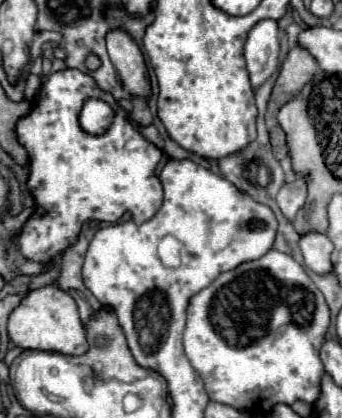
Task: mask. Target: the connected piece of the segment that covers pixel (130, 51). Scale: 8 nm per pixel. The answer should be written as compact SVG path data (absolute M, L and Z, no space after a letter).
M111 31L107 35L107 51L125 89L135 97L149 97L151 81L137 43L123 31Z

